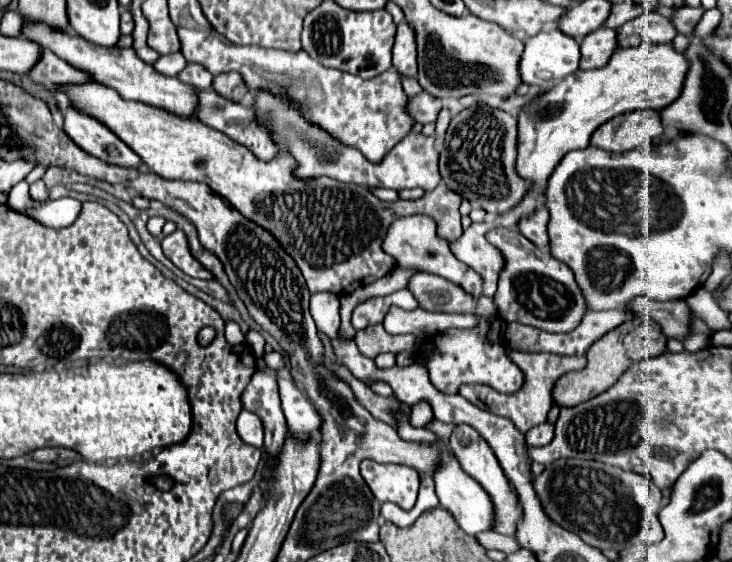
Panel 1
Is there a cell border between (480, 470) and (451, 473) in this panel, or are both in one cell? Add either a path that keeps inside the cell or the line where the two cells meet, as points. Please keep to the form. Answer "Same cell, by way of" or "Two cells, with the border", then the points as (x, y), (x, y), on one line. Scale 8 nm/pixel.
Two cells, with the border (454, 457), (460, 462), (461, 468), (470, 477), (476, 479), (477, 484), (480, 484), (491, 497), (493, 512), (495, 512), (494, 530)

